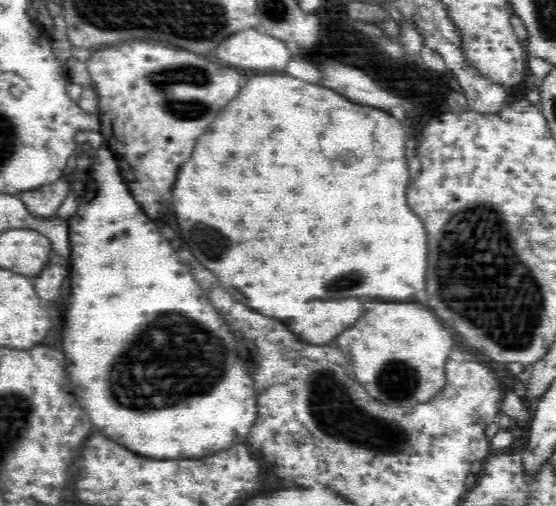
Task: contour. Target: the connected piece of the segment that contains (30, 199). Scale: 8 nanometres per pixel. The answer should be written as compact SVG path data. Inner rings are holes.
M61 178L45 186L39 186L34 190L24 190L19 197L33 215L43 217L54 217L67 195L69 195L69 183L67 178Z

